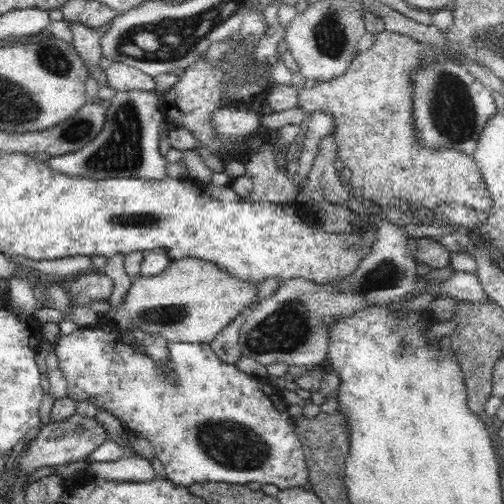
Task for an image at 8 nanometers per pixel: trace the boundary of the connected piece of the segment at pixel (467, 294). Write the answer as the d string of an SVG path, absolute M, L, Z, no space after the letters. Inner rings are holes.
M465 271L454 272L448 280L442 282L439 286L431 286L431 289L433 294L452 296L459 302L488 301L488 296L477 276Z

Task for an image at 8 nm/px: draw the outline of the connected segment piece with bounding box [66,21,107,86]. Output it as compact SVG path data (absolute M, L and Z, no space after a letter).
M66 21L70 31L74 35L73 45L79 56L85 61L85 65L90 66L94 78L99 84L106 86L105 71L100 69L101 48L96 29L88 28L82 22Z

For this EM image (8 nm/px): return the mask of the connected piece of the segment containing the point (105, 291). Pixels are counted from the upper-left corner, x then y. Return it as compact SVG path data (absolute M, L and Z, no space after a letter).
M103 273L84 274L70 284L69 296L79 306L95 301L102 306L110 298L113 286L112 279Z

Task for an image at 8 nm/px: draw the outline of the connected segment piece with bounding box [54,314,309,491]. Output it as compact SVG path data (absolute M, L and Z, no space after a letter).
M100 314L100 322L98 328L90 328L90 330L80 330L74 334L62 334L58 343L54 345L55 355L58 357L60 370L64 372L66 380L68 380L68 396L71 396L76 402L87 400L97 406L100 410L108 410L112 412L120 422L126 426L129 432L139 432L140 435L149 440L153 446L154 454L160 462L162 462L166 476L165 479L170 480L173 484L184 487L190 487L195 483L214 483L214 484L238 484L246 485L247 483L260 483L275 485L282 491L283 489L302 488L309 482L309 471L303 454L303 446L294 430L293 422L287 411L287 403L282 398L281 391L266 379L248 376L244 372L240 372L236 366L226 364L220 361L212 351L209 344L196 343L190 344L186 341L170 341L167 343L168 358L166 365L156 365L149 356L136 353L130 344L120 342L120 338L116 340L116 330L110 326L110 320L106 315Z

